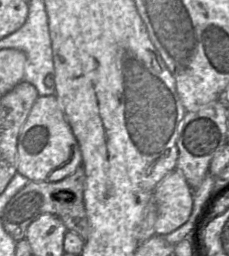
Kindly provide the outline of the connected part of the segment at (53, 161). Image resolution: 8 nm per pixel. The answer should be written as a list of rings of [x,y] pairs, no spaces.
[[[56,95],[39,96],[21,128],[17,141],[17,172],[30,181],[56,182],[82,165],[78,142]]]

